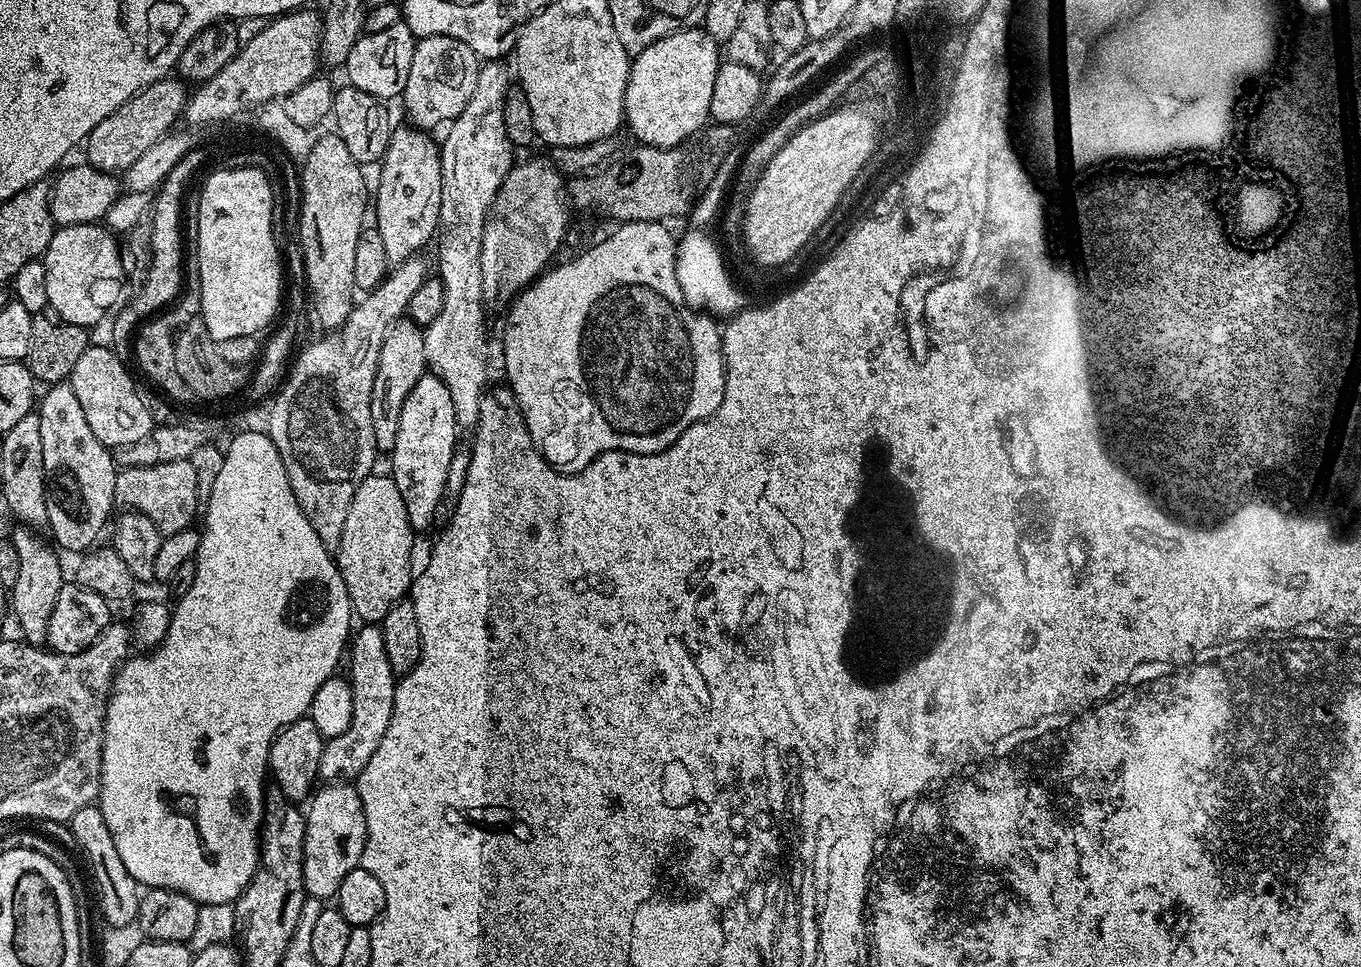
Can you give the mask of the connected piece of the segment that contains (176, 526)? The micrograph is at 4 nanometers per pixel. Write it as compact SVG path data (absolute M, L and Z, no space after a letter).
M190 460L120 468L116 473L114 494L117 505L146 514L146 518L150 518L150 522L154 522L154 526L158 526L158 530L164 536L174 534L183 528L193 527L192 519L195 516L197 519L198 509L202 504L199 500L197 475L194 474Z

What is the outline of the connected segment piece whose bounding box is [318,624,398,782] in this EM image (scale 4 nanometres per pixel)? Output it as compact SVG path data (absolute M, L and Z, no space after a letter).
M364 624L355 629L350 640L350 659L347 664L346 679L352 688L354 714L350 718L350 726L342 730L342 734L329 736L324 741L318 773L319 779L324 782L332 782L337 778L348 782L359 777L366 762L370 762L370 757L374 755L374 750L378 750L378 742L382 742L382 734L386 734L390 718L394 714L394 694L398 678L390 670L380 627Z

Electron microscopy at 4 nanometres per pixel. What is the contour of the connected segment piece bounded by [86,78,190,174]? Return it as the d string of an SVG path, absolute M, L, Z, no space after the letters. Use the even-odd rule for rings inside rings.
M165 78L146 86L141 92L122 102L122 106L118 106L118 110L114 110L110 118L102 118L102 122L94 126L86 141L87 163L103 172L123 173L124 169L138 162L140 155L150 150L154 142L158 142L177 127L176 119L181 119L189 95L185 81L179 78Z

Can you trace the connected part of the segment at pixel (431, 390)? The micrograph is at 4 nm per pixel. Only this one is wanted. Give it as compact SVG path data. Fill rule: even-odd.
M426 372L410 390L406 406L402 406L402 418L398 418L398 438L390 453L392 481L406 502L406 518L413 530L428 528L440 512L440 503L446 500L446 478L450 474L450 462L458 451L458 429L454 402L450 402L450 390L440 378Z

